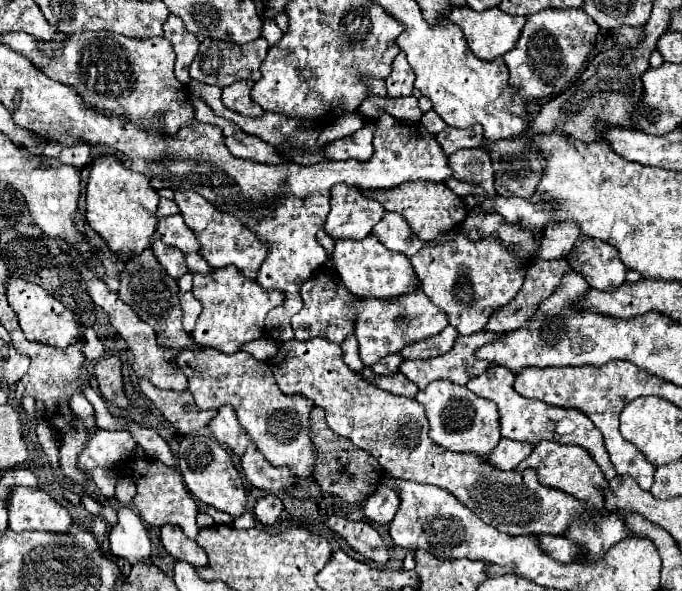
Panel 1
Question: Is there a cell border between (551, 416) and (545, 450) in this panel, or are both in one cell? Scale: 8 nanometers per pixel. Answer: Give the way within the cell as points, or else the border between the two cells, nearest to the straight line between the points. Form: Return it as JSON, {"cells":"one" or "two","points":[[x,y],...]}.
{"cells":"two","points":[[534,446],[540,441],[546,440],[584,447],[592,456],[592,459],[594,459],[596,465],[600,467],[604,477],[609,480]]}

